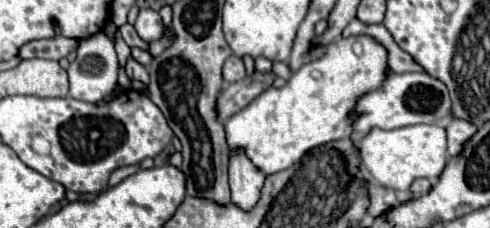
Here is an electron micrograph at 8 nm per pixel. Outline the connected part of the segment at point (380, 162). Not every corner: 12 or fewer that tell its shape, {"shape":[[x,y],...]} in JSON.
{"shape":[[373,129],[359,143],[371,177],[393,191],[437,177],[445,129]]}

